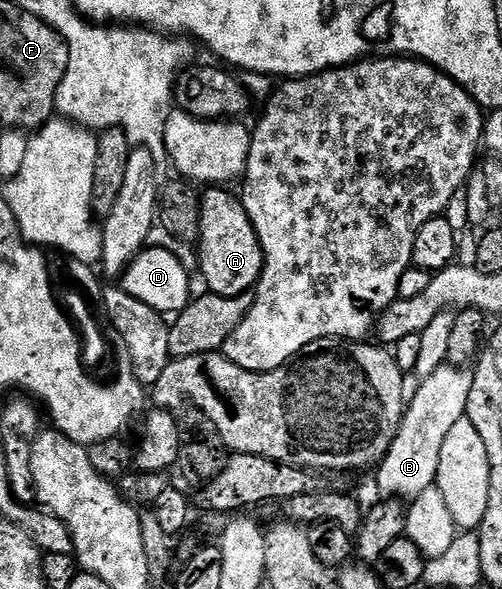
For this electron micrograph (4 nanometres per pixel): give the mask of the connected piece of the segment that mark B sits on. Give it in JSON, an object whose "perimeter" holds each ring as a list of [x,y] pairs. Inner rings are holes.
{"perimeter":[[[450,311],[438,314],[418,337],[414,369],[420,378],[429,379],[417,389],[413,399],[411,396],[398,433],[386,457],[378,464],[375,474],[377,473],[376,483],[380,486],[381,496],[411,501],[419,497],[427,487],[433,486],[442,444],[450,434],[450,429],[454,429],[454,425],[458,425],[458,421],[468,414],[468,402],[474,395],[473,372],[463,367],[444,365],[448,358],[446,348],[454,319],[455,314]]]}

